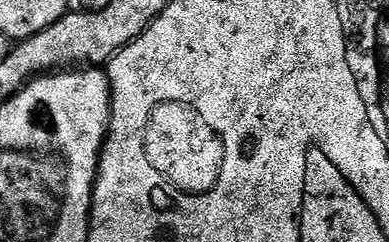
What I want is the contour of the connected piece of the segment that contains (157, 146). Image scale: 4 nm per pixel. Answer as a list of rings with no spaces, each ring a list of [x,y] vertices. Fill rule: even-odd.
[[[168,100],[157,101],[148,112],[148,126],[144,134],[144,150],[152,166],[164,176],[168,174],[184,188],[208,188],[220,168],[222,146],[212,132],[192,112],[182,106],[170,106]]]

